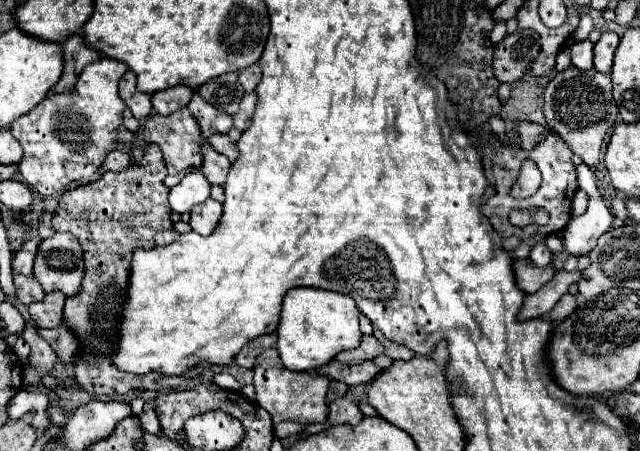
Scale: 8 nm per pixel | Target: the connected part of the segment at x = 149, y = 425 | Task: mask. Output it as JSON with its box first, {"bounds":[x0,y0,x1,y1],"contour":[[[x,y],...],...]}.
{"bounds":[139,409,161,433],"contour":[[[147,409],[139,415],[139,421],[143,425],[143,431],[145,433],[159,433],[161,427],[159,427],[159,419],[157,419],[157,413],[153,409]]]}

